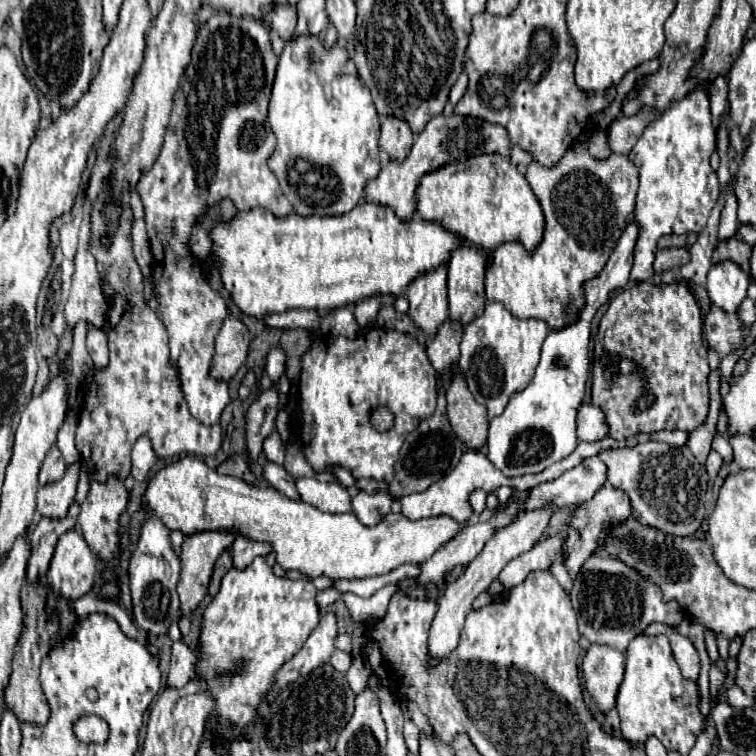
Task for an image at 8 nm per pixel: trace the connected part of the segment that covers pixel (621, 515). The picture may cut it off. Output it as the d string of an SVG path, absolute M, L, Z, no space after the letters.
M603 484L603 488L599 488L599 492L585 504L577 506L577 510L571 514L571 522L567 526L565 532L565 540L563 540L563 552L565 552L565 568L569 572L571 578L575 578L579 574L579 568L585 564L585 560L599 550L599 538L601 532L615 526L615 524L623 524L629 518L633 518L633 508L631 508L631 500L625 492L619 492L619 488L611 488L611 484Z

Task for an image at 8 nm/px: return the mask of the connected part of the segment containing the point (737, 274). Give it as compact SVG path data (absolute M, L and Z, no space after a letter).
M731 260L713 264L707 276L709 298L725 312L735 312L739 308L739 304L747 298L747 286L747 272L743 272L743 268Z

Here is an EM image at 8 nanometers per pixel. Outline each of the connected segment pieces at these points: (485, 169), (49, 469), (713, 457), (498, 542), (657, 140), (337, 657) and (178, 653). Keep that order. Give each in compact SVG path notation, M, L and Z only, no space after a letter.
M483 154L465 162L445 164L419 180L419 188L415 190L417 214L423 220L443 224L447 230L485 252L515 238L521 240L527 250L533 250L543 238L545 218L525 180L525 172L526 166L514 166L499 154Z
M53 446L53 448L49 450L49 454L45 456L43 466L41 466L41 472L39 472L39 484L45 486L45 484L49 484L49 482L61 480L63 474L65 474L65 468L67 468L67 466L65 466L65 460L63 460L59 448Z
M711 450L711 452L709 452L709 458L707 458L707 474L709 474L711 480L717 478L717 472L719 472L719 468L721 468L721 464L723 464L723 458L721 458L715 450Z
M545 506L545 508L541 508L541 510L517 514L517 518L515 518L509 526L499 528L499 530L493 534L493 538L485 544L483 552L481 552L475 560L469 562L469 566L465 568L463 576L459 576L455 582L447 584L443 598L439 600L439 610L437 610L435 620L433 620L433 624L431 624L431 632L429 632L429 664L433 664L433 662L445 658L447 654L451 654L451 652L457 648L459 632L461 632L461 628L463 628L465 616L473 610L473 606L471 606L473 600L475 600L481 592L485 592L485 590L489 588L489 584L493 582L493 578L499 576L501 568L503 568L509 560L513 560L513 558L525 554L527 550L531 550L531 546L541 538L545 526L549 524L551 514L553 514L553 506Z
M701 82L697 90L671 104L663 114L649 122L629 154L629 160L639 170L639 192L635 208L639 238L633 252L635 262L631 280L645 282L653 278L655 250L661 236L701 232L705 228L709 212L719 196L717 174L709 166L713 152L715 128L709 108L709 82Z
M335 650L333 656L331 656L331 666L333 666L335 670L339 670L339 672L345 674L345 672L349 670L349 666L351 666L351 654L341 652L341 650Z
M181 640L173 642L171 646L171 670L167 676L167 686L169 688L183 688L195 670L197 654L191 652L189 646L185 646Z

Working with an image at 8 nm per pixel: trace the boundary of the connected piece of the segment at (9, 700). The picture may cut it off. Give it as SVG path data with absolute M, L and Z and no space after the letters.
M21 636L19 638L19 644L15 648L11 663L11 680L9 680L9 686L5 688L5 706L9 710L13 710L13 714L17 716L19 722L45 724L49 720L49 704L45 700L39 675L42 659L48 654L51 646L48 645L46 649L42 649L42 646L35 646L35 640L39 640L39 636Z

